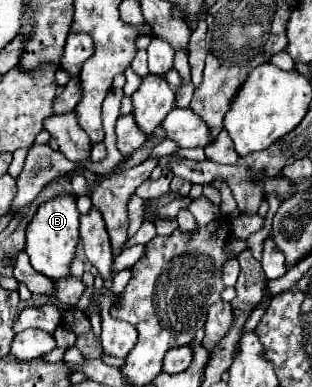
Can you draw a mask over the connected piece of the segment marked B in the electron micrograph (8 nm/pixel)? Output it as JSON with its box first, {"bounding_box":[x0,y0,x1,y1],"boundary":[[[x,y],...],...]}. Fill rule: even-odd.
{"bounding_box":[25,194,79,280],"boundary":[[[59,194],[57,198],[47,200],[39,206],[33,220],[27,224],[27,244],[25,252],[31,258],[31,266],[45,274],[51,280],[59,280],[69,276],[69,264],[75,254],[75,246],[79,242],[79,210],[77,198],[73,194]]]}

